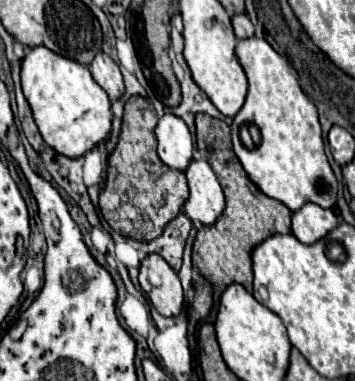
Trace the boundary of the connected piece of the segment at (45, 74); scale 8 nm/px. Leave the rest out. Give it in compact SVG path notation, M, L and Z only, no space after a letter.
M43 44L35 46L21 62L21 88L33 110L33 118L43 140L59 154L79 158L109 138L111 102L85 64L59 56Z

